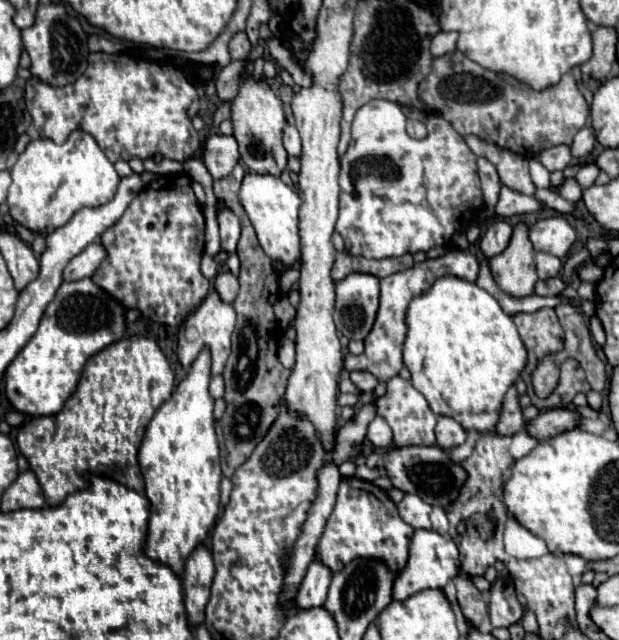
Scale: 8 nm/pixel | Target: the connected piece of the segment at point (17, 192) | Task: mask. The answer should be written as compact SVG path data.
M74 130L64 144L42 138L32 140L18 156L10 174L12 184L8 190L8 214L28 230L42 234L50 234L70 222L80 208L96 208L110 202L120 182L114 164L84 130Z

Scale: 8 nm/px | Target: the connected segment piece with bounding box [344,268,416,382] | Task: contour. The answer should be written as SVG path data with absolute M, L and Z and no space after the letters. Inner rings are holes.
M414 268L404 270L404 272L396 272L390 274L386 278L380 280L380 308L378 308L378 316L376 322L370 330L370 334L364 338L364 352L362 354L346 354L344 358L344 368L348 372L352 370L364 370L376 376L378 382L388 382L390 378L398 376L398 372L402 370L402 348L404 348L404 340L406 340L406 310L410 300L416 296L412 294L412 290L408 288L408 280L412 276Z

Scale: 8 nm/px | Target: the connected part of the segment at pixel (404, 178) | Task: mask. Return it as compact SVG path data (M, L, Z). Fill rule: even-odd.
M372 100L366 106L362 106L352 122L352 142L350 148L346 150L346 154L340 160L340 214L336 220L336 232L342 234L344 244L346 244L346 252L352 256L364 256L364 258L390 258L390 256L402 256L406 252L416 254L416 252L428 252L434 246L442 246L446 242L446 224L448 224L448 238L462 226L462 218L464 222L472 222L474 214L478 212L478 208L482 208L482 190L480 190L480 178L476 172L476 156L474 152L468 148L468 144L464 142L464 138L452 128L452 124L440 116L430 116L430 134L424 140L414 140L406 134L404 130L404 112L398 104L388 102L388 100Z

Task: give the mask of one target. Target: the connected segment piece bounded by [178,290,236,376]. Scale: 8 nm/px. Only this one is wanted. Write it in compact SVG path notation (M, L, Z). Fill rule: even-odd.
M212 290L204 302L200 304L200 308L196 308L180 326L180 334L178 334L178 358L182 366L190 366L192 358L196 358L198 350L202 346L208 346L212 352L212 374L220 374L224 370L224 362L228 360L230 354L230 336L234 332L236 326L236 312L232 308L232 304L226 304L220 300L218 292Z

